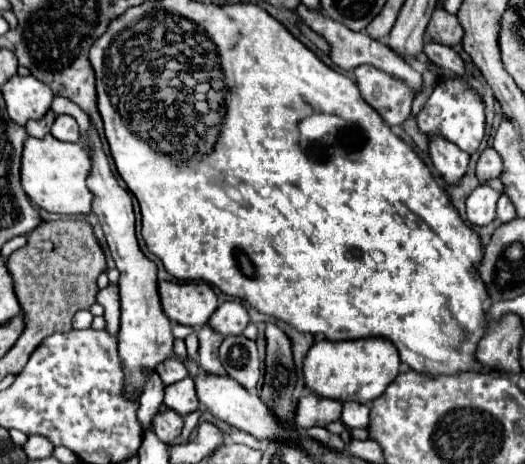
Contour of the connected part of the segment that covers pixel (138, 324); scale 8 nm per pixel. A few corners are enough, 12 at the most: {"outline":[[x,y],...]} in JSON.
{"outline":[[96,126],[92,212],[120,270],[118,354],[128,396],[144,366],[176,358],[156,290],[156,264],[138,248],[130,194],[118,184]]}

